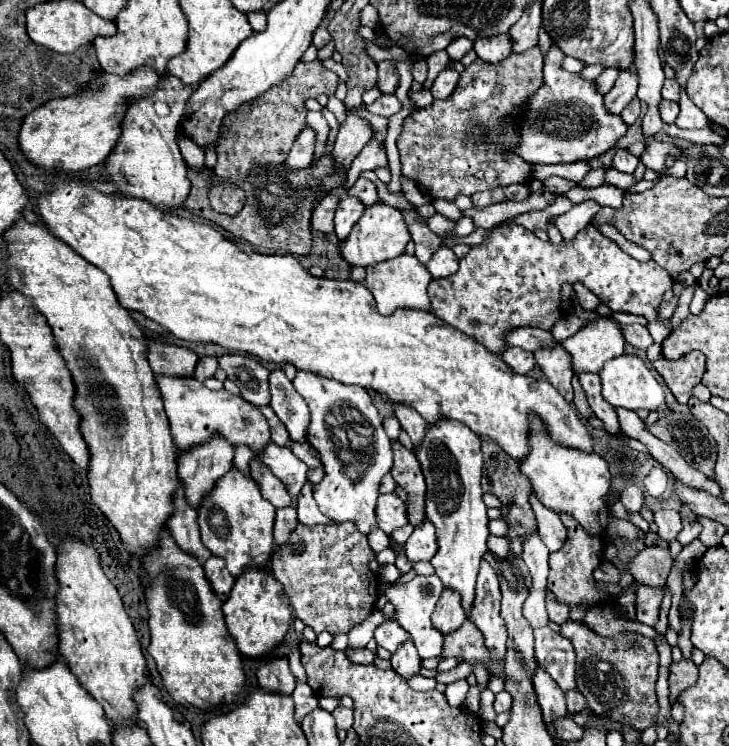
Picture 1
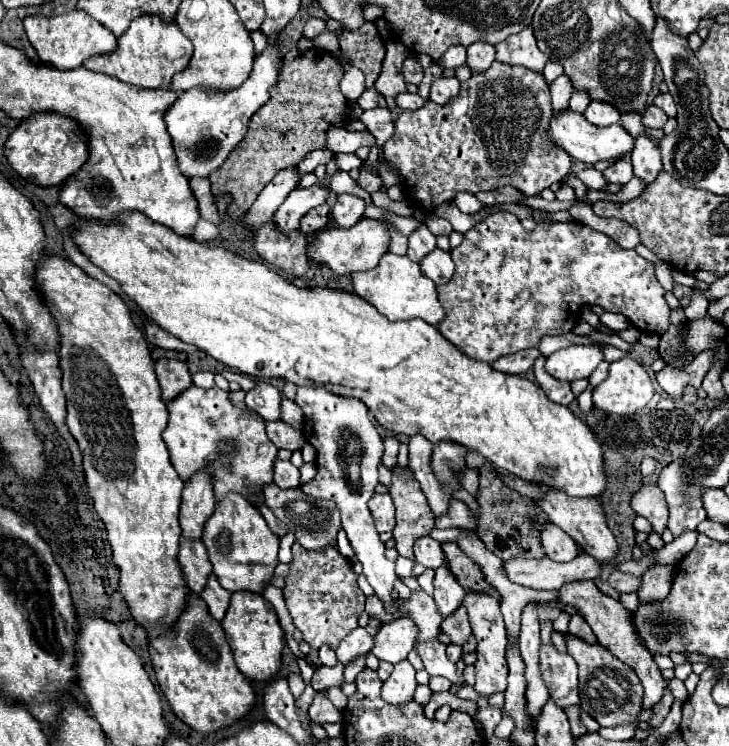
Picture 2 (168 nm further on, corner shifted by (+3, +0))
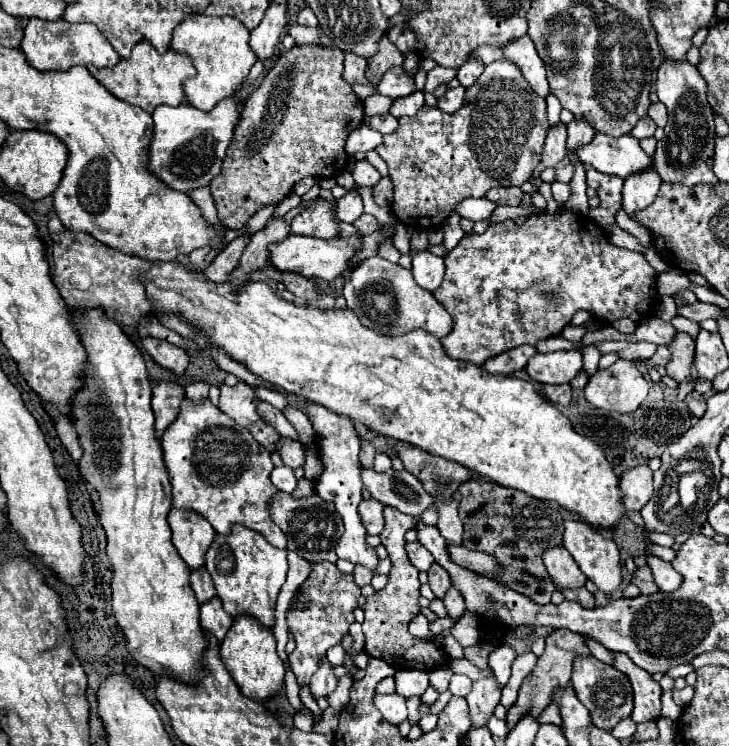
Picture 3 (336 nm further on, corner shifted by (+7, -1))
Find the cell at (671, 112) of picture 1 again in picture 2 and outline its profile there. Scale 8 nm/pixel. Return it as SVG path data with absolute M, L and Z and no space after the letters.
M649 105L647 111L645 111L645 115L643 115L643 125L657 129L657 127L663 127L667 123L667 119L669 117L665 117L663 109L657 109L655 105Z

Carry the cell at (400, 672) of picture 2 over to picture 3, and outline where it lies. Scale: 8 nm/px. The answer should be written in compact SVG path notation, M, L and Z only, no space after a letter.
M375 694L375 706L377 710L383 714L383 718L387 718L393 726L399 726L403 720L407 720L407 706L405 706L405 698L399 694Z

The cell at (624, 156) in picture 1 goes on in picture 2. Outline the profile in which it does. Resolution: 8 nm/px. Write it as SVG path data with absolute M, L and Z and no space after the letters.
M625 155L621 161L617 161L615 165L611 165L609 169L605 169L605 177L609 183L629 183L633 177L633 167L631 167L631 157Z

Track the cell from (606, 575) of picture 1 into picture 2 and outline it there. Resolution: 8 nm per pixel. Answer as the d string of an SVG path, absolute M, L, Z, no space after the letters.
M613 571L613 573L609 575L609 585L611 585L613 589L617 589L619 593L633 593L633 591L637 591L639 583L641 583L641 579L639 579L639 577L633 577L633 575L629 575L629 573Z

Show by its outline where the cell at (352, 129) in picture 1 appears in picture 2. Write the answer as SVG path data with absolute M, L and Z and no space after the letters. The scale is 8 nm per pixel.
M335 155L331 157L331 161L325 165L327 167L327 175L325 175L325 183L317 181L315 185L303 189L303 187L297 187L295 191L289 193L289 197L281 203L281 207L277 209L275 213L275 223L281 231L293 231L293 229L299 229L299 221L303 219L303 215L317 207L317 205L323 205L327 203L327 197L331 193L331 177L339 171L339 165L337 165L337 159Z

